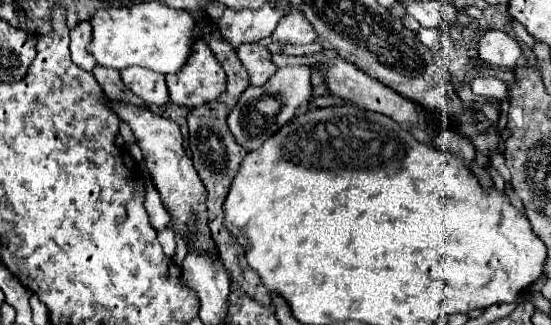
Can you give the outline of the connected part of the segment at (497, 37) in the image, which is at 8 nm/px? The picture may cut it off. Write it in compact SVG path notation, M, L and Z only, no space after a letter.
M487 31L479 41L479 57L491 65L515 69L523 59L523 49L505 31Z

